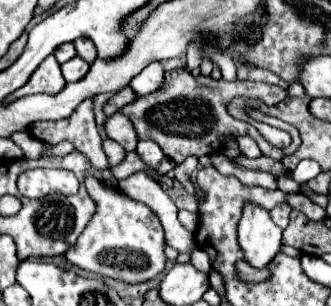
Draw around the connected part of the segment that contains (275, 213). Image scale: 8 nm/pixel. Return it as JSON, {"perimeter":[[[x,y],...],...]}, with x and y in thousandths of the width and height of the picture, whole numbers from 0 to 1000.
{"perimeter":[[[852,660],[852,667],[840,667],[834,680],[816,686],[816,706],[822,706],[822,719],[858,752],[858,745],[870,739],[870,706],[876,706],[876,693],[882,693],[882,680],[876,680],[867,663]]]}

